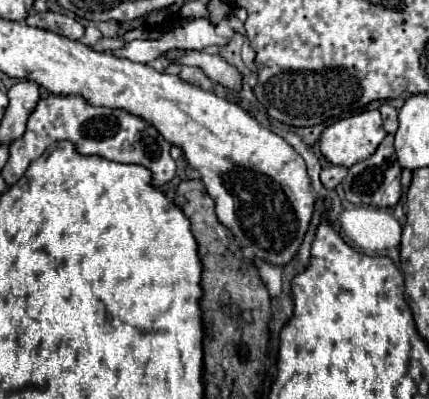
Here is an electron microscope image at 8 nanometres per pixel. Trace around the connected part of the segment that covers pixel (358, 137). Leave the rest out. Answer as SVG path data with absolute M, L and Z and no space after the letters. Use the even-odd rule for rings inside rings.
M370 109L370 111L364 111L360 115L336 121L334 125L326 127L320 141L318 141L318 147L320 147L320 153L326 157L326 161L330 161L332 165L352 167L358 161L364 161L366 157L370 157L376 151L376 147L382 143L384 137L386 137L386 131L382 127L380 111Z

